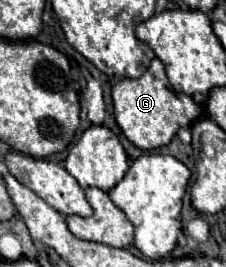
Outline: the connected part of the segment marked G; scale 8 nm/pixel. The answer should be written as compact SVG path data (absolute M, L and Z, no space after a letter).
M157 57L151 61L149 69L139 79L121 79L119 83L115 83L111 89L111 99L113 99L115 119L123 135L135 147L145 151L167 145L179 127L193 125L201 115L201 107L189 95L177 93L171 87L165 75L165 65Z

